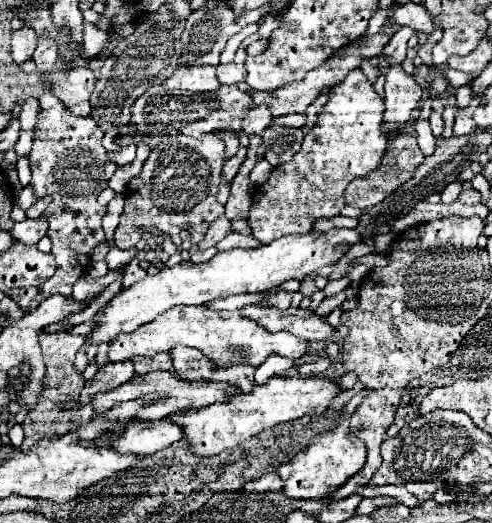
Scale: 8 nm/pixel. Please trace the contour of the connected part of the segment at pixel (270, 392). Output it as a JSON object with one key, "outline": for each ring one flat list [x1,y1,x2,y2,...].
{"outline":[[271,377,265,385,257,385,251,393,239,393,233,401,207,405,197,411,183,411,171,415,169,419,179,423,185,431,185,439,191,443,189,449,197,455,217,455,221,451,233,449,243,441,249,441,253,435,261,433,263,429,275,427,279,423,287,423,293,419,301,419,303,415,321,415,329,409,331,401,337,397,341,387,323,377,305,377,305,379,287,379,287,377]]}

